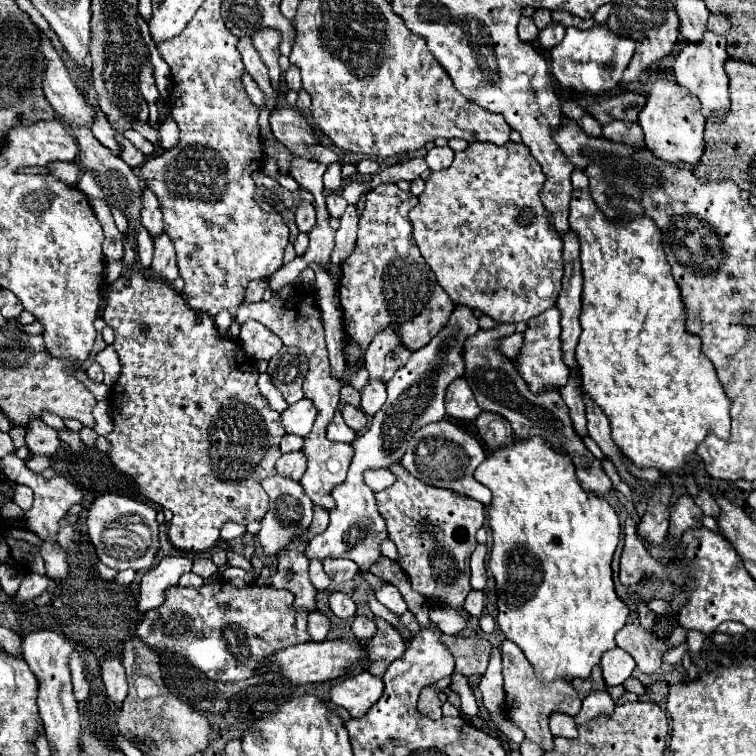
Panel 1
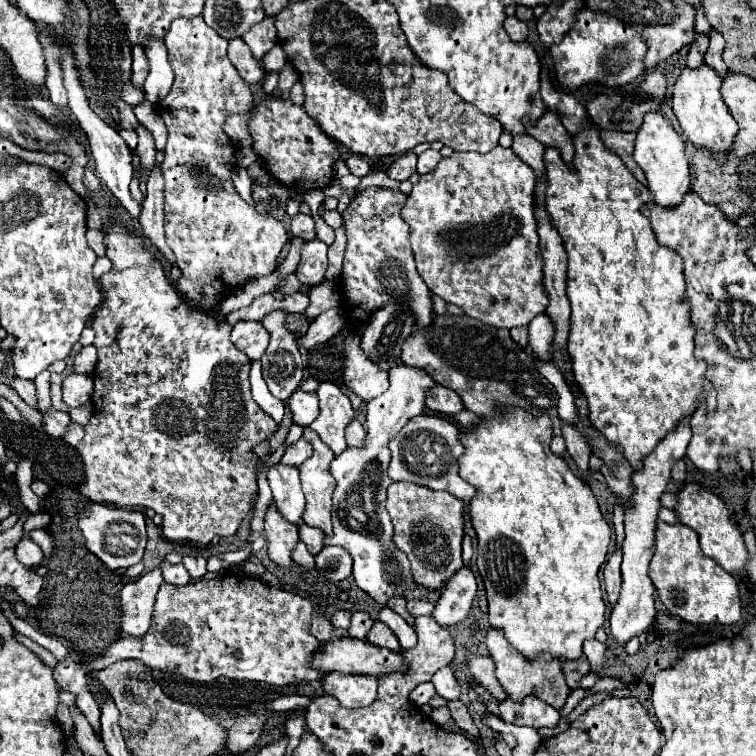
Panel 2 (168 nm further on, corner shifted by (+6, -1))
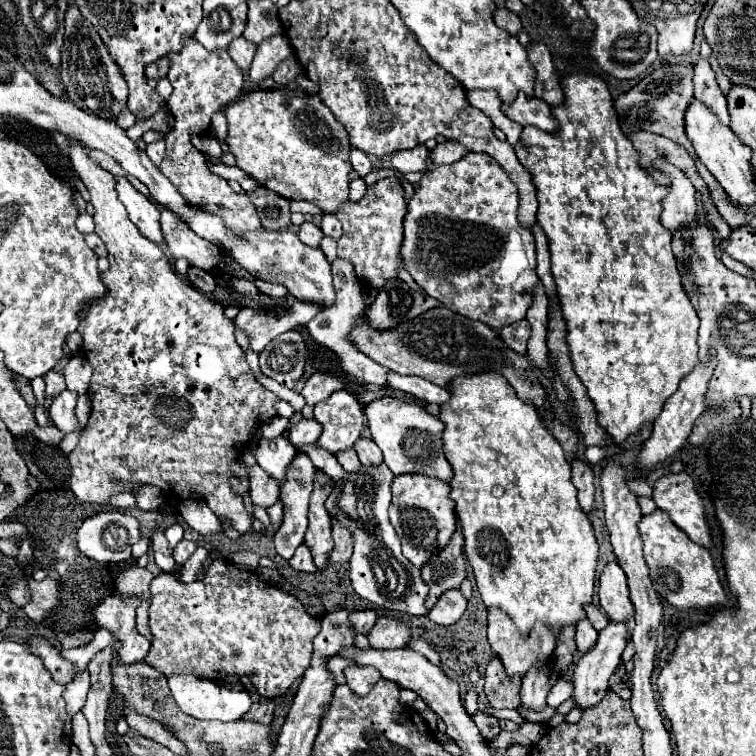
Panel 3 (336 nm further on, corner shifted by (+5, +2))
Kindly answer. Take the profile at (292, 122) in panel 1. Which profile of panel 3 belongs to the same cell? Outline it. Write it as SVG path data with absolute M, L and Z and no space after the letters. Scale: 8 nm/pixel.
M254 90L244 94L240 102L224 108L228 118L228 146L236 156L238 166L250 174L260 186L266 186L288 200L308 200L318 204L326 214L336 212L342 202L348 200L348 174L352 170L348 162L350 142L346 128L334 118L334 114L320 102L318 96L304 94L304 90Z

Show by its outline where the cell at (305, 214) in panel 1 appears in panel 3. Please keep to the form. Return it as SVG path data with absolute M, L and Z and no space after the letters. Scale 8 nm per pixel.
M304 222L298 230L298 236L308 246L318 246L322 240L322 230L314 222Z

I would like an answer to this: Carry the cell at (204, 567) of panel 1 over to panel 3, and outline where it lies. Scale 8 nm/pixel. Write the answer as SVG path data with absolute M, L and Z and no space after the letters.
M182 540L176 548L174 548L174 558L176 558L176 562L182 566L182 564L186 564L186 560L194 554L194 550L196 550L198 546L194 544L194 542L190 542L190 540Z

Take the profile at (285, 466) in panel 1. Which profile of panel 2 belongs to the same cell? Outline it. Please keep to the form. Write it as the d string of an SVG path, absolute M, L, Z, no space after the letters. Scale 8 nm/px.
M301 437L299 441L295 441L293 445L287 447L287 451L285 451L281 461L287 463L287 465L301 465L307 457L311 457L311 453L313 453L311 443L307 443L307 439Z

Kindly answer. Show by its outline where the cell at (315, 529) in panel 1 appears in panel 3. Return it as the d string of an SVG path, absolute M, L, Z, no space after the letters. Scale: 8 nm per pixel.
M302 544L302 546L296 550L296 554L290 558L290 564L292 564L292 568L302 570L302 572L314 572L314 570L316 570L312 550L310 550L308 546L304 546L304 544Z

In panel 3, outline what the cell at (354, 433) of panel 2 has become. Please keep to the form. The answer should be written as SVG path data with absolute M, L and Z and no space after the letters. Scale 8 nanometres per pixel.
M360 436L354 444L354 450L358 452L358 458L362 464L366 466L372 466L372 464L380 464L382 462L382 454L380 454L380 448L376 446L376 442L372 442L372 438L366 438L366 436Z

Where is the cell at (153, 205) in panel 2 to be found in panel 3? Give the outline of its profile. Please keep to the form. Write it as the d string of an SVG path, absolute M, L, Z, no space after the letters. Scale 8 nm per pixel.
M158 140L158 142L154 142L154 144L148 144L146 154L148 154L148 158L152 160L154 166L160 166L160 162L162 162L162 158L164 158L164 140Z

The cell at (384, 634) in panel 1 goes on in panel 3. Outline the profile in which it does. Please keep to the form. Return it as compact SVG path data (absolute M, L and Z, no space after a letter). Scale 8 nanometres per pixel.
M378 618L376 626L368 634L370 646L388 650L388 648L404 648L410 640L410 628L392 618Z

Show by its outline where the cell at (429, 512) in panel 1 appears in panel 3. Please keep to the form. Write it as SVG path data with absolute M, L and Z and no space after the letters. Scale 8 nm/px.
M422 474L396 476L392 482L390 522L402 540L404 556L416 568L422 568L430 558L450 544L452 534L456 532L456 514L448 484Z

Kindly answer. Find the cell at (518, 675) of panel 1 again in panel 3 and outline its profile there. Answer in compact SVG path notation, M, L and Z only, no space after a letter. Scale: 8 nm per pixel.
M488 608L488 642L494 650L494 654L504 662L506 674L510 678L512 676L524 678L530 668L542 668L546 664L546 660L552 660L554 648L556 648L556 634L552 634L552 630L544 630L544 626L536 626L536 630L532 630L530 636L524 636L516 630L516 626L508 618L508 614L504 614L502 610L496 610L496 608Z

